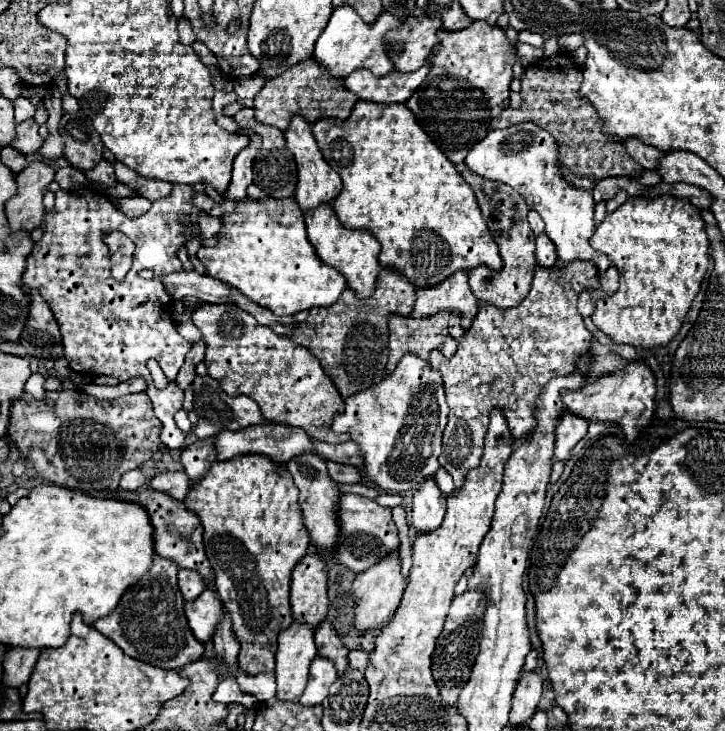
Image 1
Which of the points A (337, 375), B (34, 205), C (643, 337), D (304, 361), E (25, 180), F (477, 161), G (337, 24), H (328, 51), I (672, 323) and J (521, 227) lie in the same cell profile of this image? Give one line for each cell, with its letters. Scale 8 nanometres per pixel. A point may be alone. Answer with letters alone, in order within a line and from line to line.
A
B E
C I
D
F
G H
J

